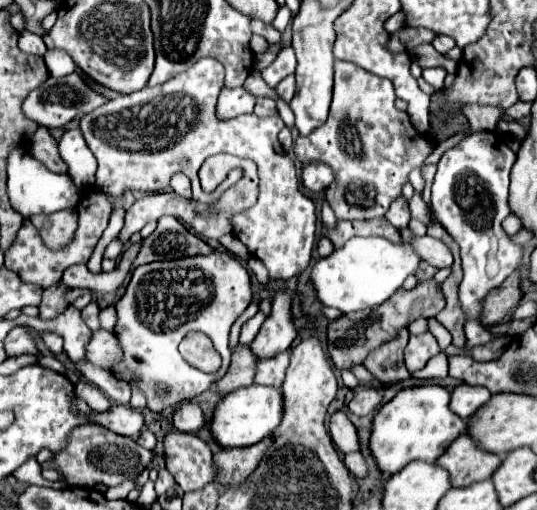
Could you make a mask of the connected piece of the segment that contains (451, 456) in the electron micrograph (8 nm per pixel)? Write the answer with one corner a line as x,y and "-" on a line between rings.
462,433
442,457
436,459
436,465
448,471
452,487
468,487
472,483
490,479
502,457
494,453
480,451
472,439

